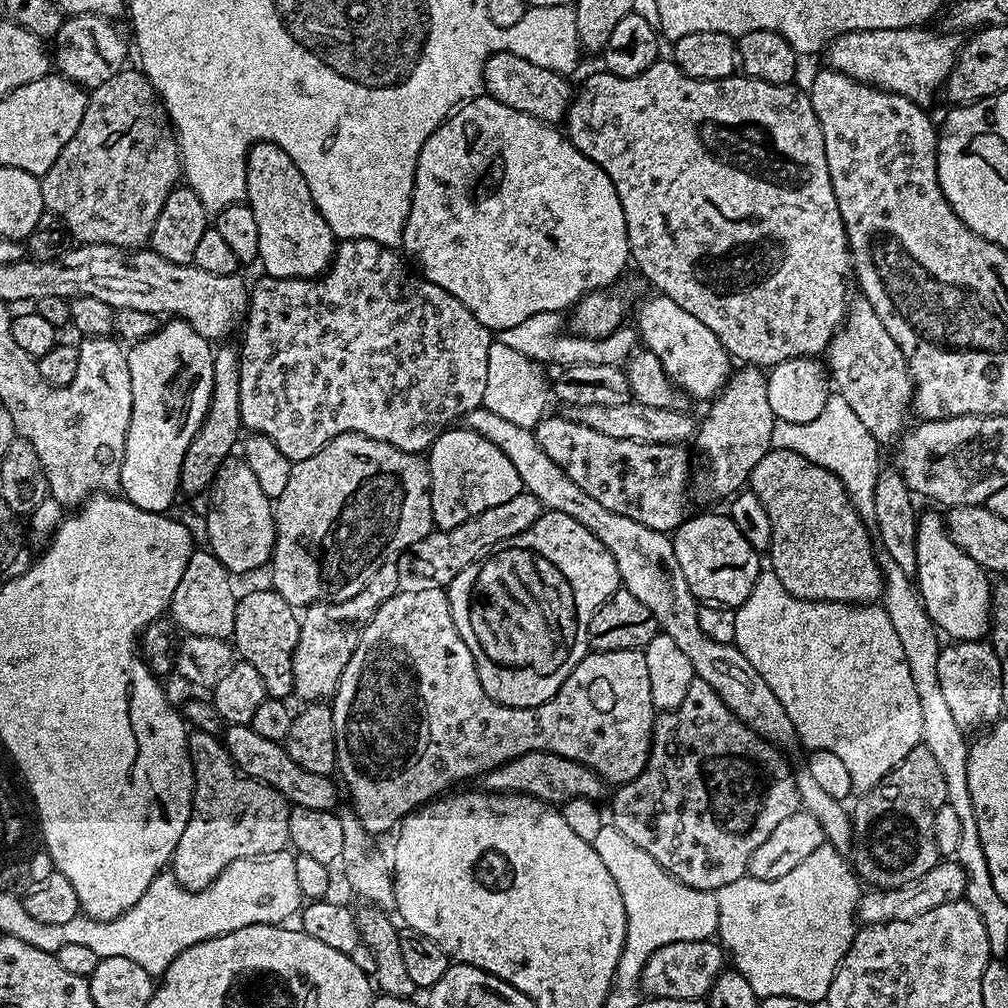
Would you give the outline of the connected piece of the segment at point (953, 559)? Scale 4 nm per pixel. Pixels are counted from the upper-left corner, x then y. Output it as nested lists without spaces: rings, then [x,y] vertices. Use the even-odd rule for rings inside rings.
[[[921,511],[916,518],[916,574],[914,583],[928,617],[953,641],[984,640],[990,632],[992,589],[989,573],[948,537],[946,520],[936,512]]]

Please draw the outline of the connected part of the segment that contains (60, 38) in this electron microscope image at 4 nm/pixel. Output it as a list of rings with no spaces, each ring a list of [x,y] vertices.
[[[68,16],[54,41],[55,71],[88,90],[102,86],[102,82],[110,82],[114,74],[124,71],[124,59],[128,56],[128,48],[130,52],[130,44],[124,41],[123,34],[112,24],[115,23],[106,16]]]

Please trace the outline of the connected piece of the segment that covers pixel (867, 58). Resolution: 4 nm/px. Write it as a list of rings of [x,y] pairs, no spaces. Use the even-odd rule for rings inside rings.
[[[928,26],[858,30],[833,40],[826,49],[827,67],[846,74],[863,84],[872,84],[883,92],[897,92],[915,104],[928,106],[943,89],[950,70],[956,65],[962,40],[955,31],[931,32]]]

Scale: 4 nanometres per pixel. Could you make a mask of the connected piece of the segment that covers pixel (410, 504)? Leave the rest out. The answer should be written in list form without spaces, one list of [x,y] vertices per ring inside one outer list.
[[[347,432],[338,438],[334,438],[318,454],[314,454],[305,460],[298,460],[292,464],[292,473],[286,484],[286,490],[282,491],[279,499],[274,504],[276,517],[276,544],[272,548],[270,569],[272,568],[271,587],[286,602],[297,610],[303,610],[310,604],[337,604],[346,602],[346,598],[354,598],[384,569],[385,564],[401,554],[407,553],[422,538],[426,538],[434,531],[432,522],[432,487],[430,486],[430,474],[427,463],[417,453],[398,450],[386,442],[378,442],[374,438],[359,436],[356,432]]]

